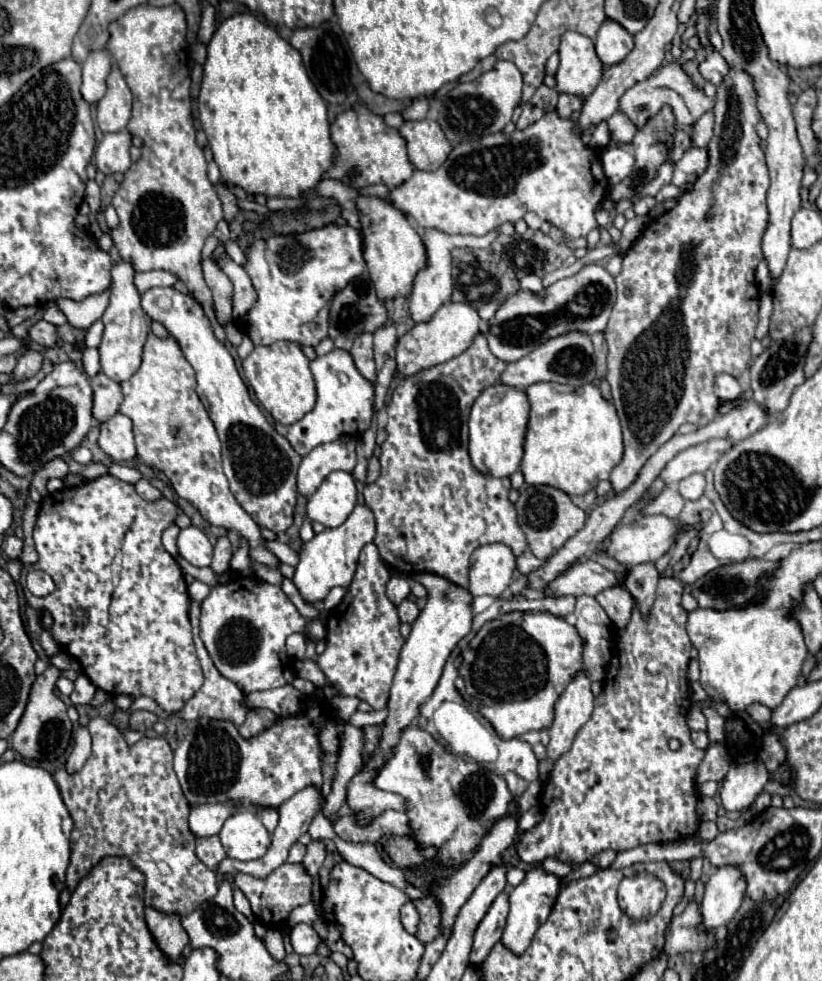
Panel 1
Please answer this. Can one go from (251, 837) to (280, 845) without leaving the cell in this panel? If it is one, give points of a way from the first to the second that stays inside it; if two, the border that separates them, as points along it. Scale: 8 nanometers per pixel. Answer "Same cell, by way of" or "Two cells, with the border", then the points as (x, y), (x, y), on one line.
Two cells, with the border (228, 858), (236, 859), (239, 861), (252, 861), (255, 859), (260, 859), (269, 850), (271, 844), (270, 835)

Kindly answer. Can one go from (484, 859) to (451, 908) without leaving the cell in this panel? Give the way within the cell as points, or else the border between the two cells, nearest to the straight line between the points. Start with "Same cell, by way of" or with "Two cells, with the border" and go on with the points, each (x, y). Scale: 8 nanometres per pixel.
Same cell, by way of (473, 867)

